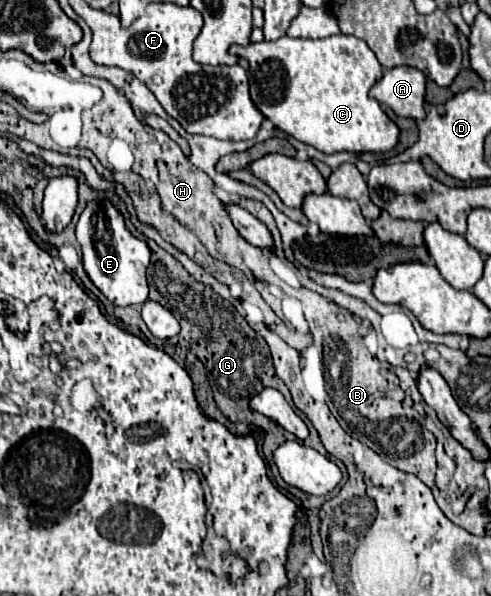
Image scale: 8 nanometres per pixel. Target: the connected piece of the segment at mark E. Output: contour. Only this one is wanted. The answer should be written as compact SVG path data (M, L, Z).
M93 200L81 212L77 222L77 240L83 250L83 266L91 282L115 306L143 304L147 300L147 266L151 260L149 246L135 238L123 222L121 212L109 200Z

